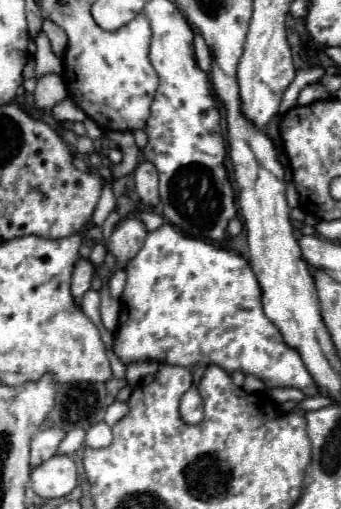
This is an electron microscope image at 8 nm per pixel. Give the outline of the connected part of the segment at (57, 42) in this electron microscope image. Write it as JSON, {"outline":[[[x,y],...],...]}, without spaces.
{"outline":[[[44,19],[42,31],[48,35],[48,39],[50,39],[50,43],[52,43],[52,51],[54,51],[58,57],[62,57],[64,51],[66,51],[66,33],[64,33],[54,21],[50,21],[50,19]]]}

